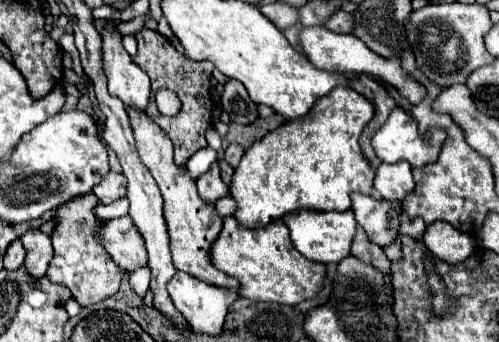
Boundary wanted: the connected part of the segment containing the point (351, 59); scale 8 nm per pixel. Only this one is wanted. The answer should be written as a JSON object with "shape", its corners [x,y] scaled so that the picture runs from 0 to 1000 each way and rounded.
{"shape":[[[603,79],[603,91],[599,91],[599,132],[603,132],[607,155],[615,161],[615,173],[635,202],[683,208],[691,219],[699,219],[699,213],[743,213],[743,219],[756,219],[768,237],[792,249],[792,260],[800,260],[800,272],[808,284],[816,284],[824,301],[828,295],[840,301],[848,289],[848,278],[852,278],[852,260],[804,202],[800,173],[768,173],[768,167],[752,161],[723,114],[715,114],[707,102],[675,102],[675,96],[663,96],[655,79]]]}

